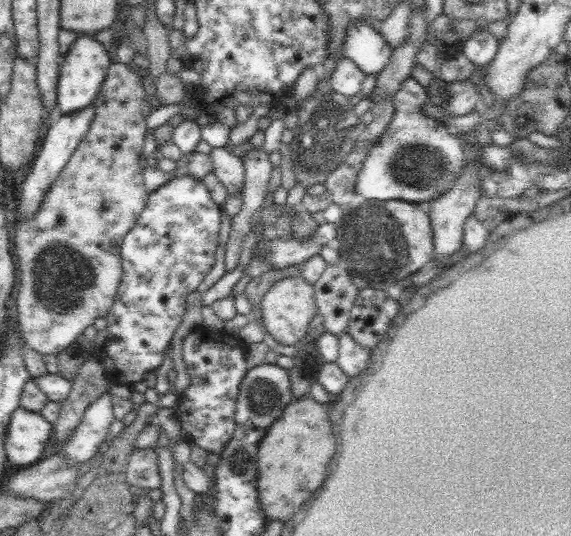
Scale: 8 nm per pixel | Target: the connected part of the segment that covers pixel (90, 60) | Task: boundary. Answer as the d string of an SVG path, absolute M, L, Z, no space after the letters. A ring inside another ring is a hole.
M80 37L71 44L70 50L61 58L56 93L56 103L63 114L74 113L92 105L111 63L108 46L103 46L96 39Z

